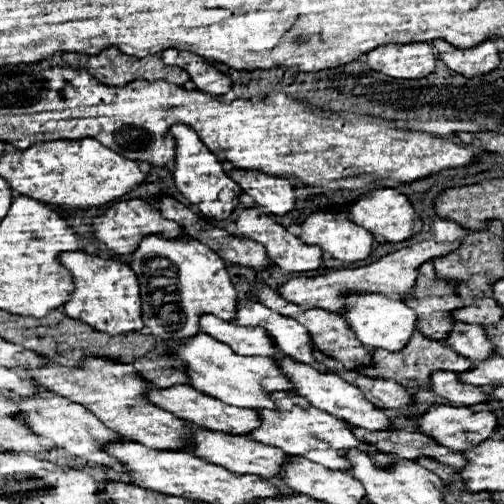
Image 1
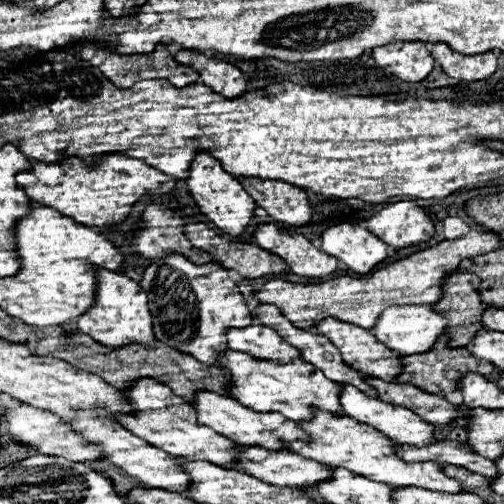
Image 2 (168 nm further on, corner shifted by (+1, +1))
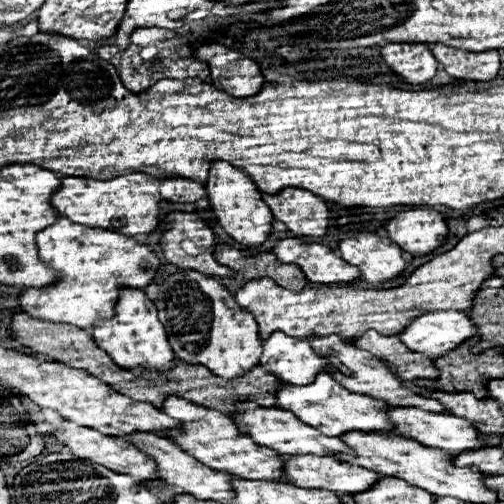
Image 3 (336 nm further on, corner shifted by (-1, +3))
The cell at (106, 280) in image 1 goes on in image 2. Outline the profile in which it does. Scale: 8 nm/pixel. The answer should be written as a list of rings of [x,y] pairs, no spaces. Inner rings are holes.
[[[99,271],[97,273],[97,285],[99,287],[97,287],[95,305],[77,319],[79,331],[89,335],[91,339],[95,339],[97,343],[101,343],[105,347],[113,347],[113,349],[133,345],[133,343],[155,345],[151,311],[147,307],[145,291],[139,287],[139,283],[135,283],[133,279],[129,279],[123,273]]]

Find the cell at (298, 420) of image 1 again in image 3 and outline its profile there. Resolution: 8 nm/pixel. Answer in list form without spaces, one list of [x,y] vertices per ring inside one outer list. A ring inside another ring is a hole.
[[[347,431],[339,439],[355,451],[355,455],[335,453],[333,457],[339,457],[341,461],[349,461],[353,465],[367,467],[379,475],[399,477],[413,487],[421,487],[421,489],[429,491],[431,495],[447,495],[447,497],[455,497],[461,501],[471,501],[471,503],[495,503],[497,501],[495,491],[491,491],[483,485],[483,475],[477,469],[455,467],[451,463],[453,455],[449,455],[441,449],[431,449],[431,447],[421,445],[421,443],[407,439],[407,437],[383,435],[383,433],[371,433],[371,431],[369,433]]]

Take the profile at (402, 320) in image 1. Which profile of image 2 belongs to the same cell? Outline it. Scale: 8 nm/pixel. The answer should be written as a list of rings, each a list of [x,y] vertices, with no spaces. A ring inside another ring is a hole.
[[[401,305],[401,307],[389,307],[379,317],[377,325],[371,331],[389,349],[401,355],[413,355],[413,353],[427,353],[429,349],[433,349],[433,345],[447,331],[447,327],[449,327],[447,319],[427,305]]]

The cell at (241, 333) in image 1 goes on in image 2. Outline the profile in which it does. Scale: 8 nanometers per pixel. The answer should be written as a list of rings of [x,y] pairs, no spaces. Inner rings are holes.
[[[251,325],[245,329],[229,329],[229,349],[251,355],[259,361],[289,363],[301,357],[299,349],[293,349],[275,329],[265,325]]]

